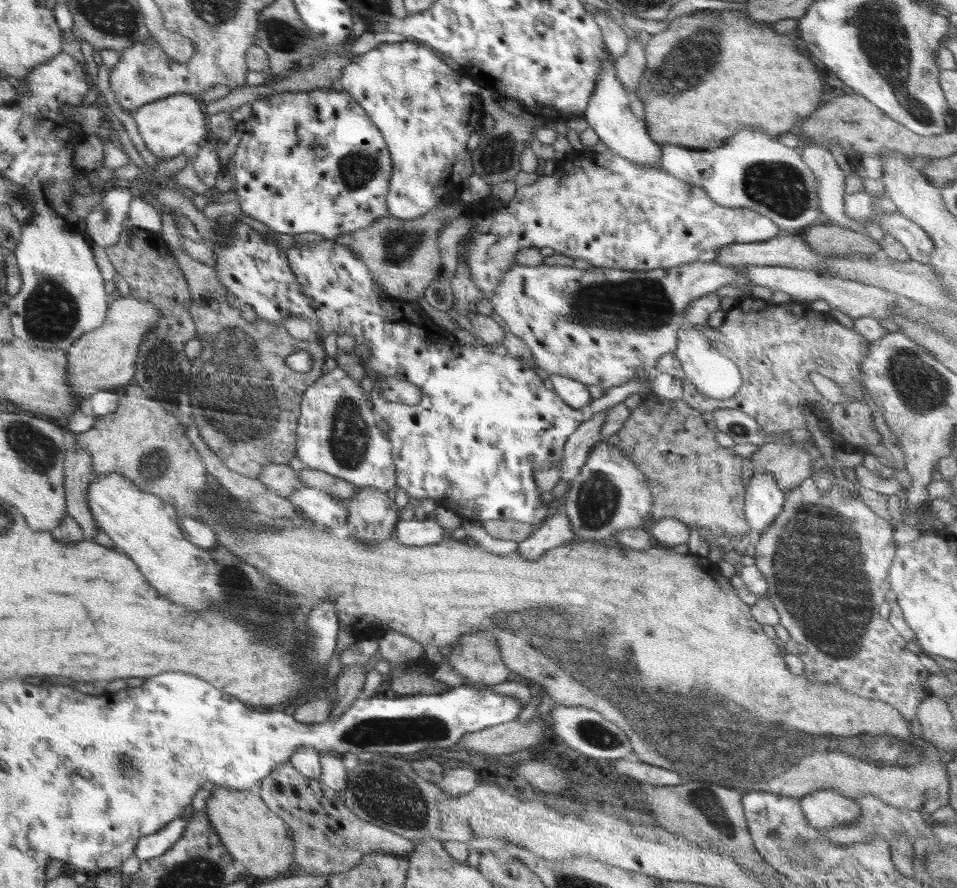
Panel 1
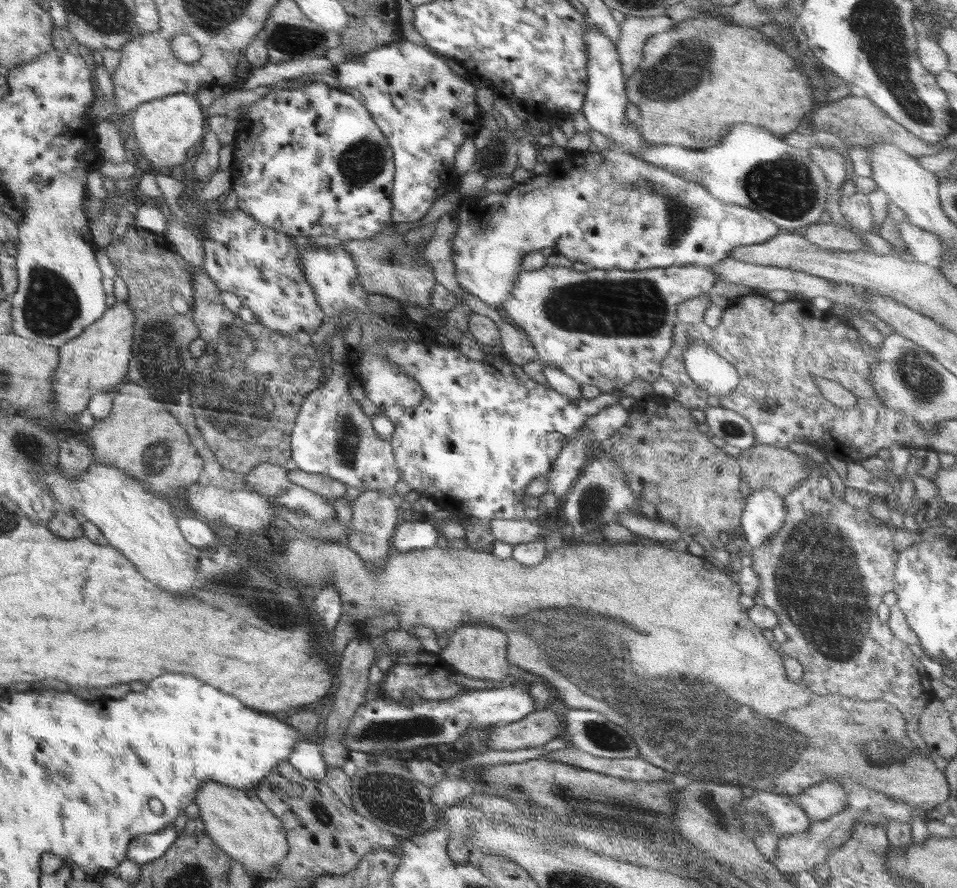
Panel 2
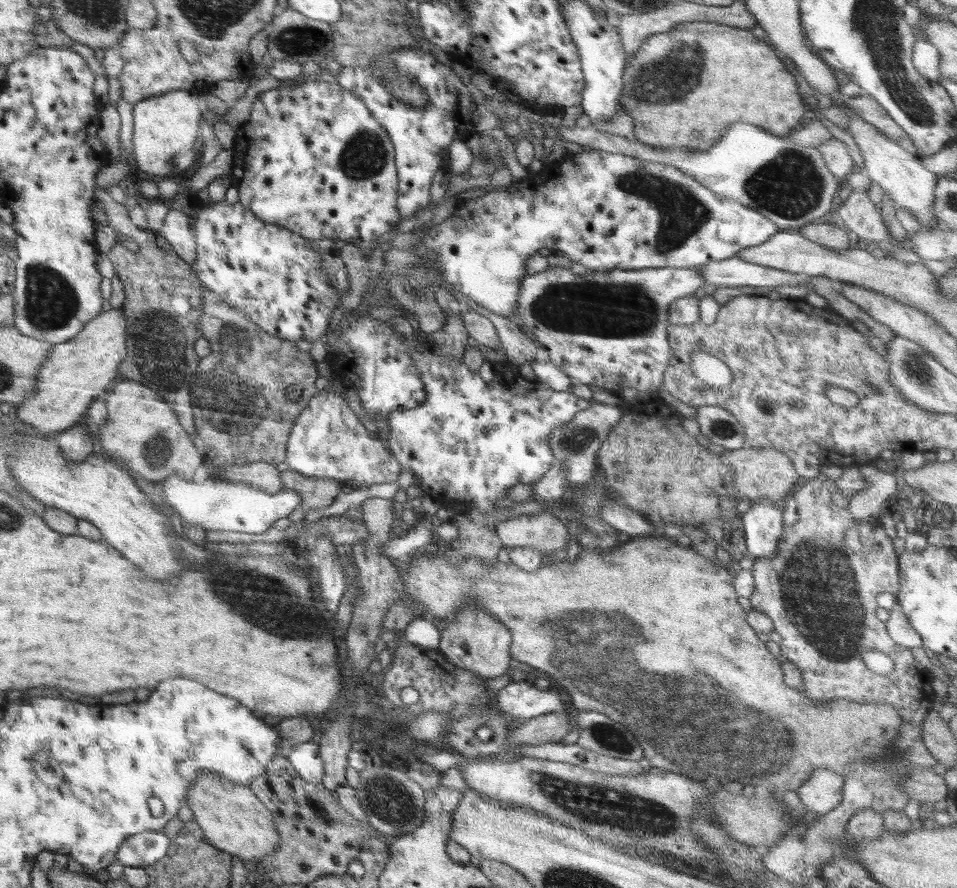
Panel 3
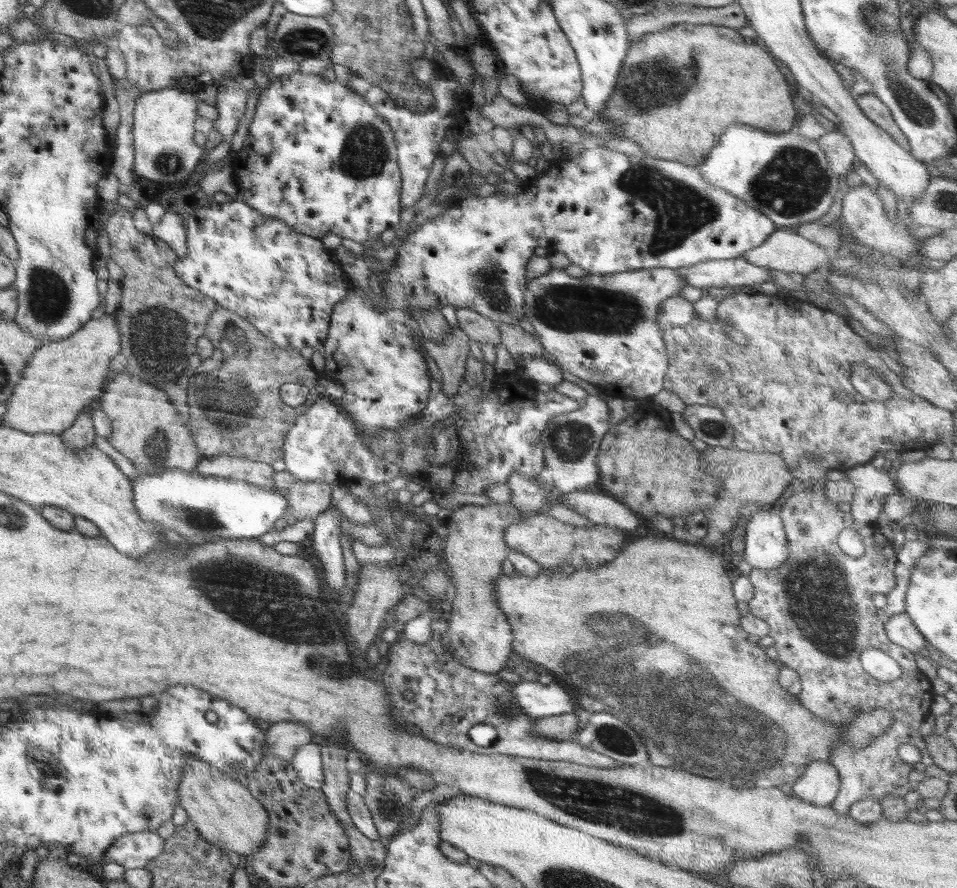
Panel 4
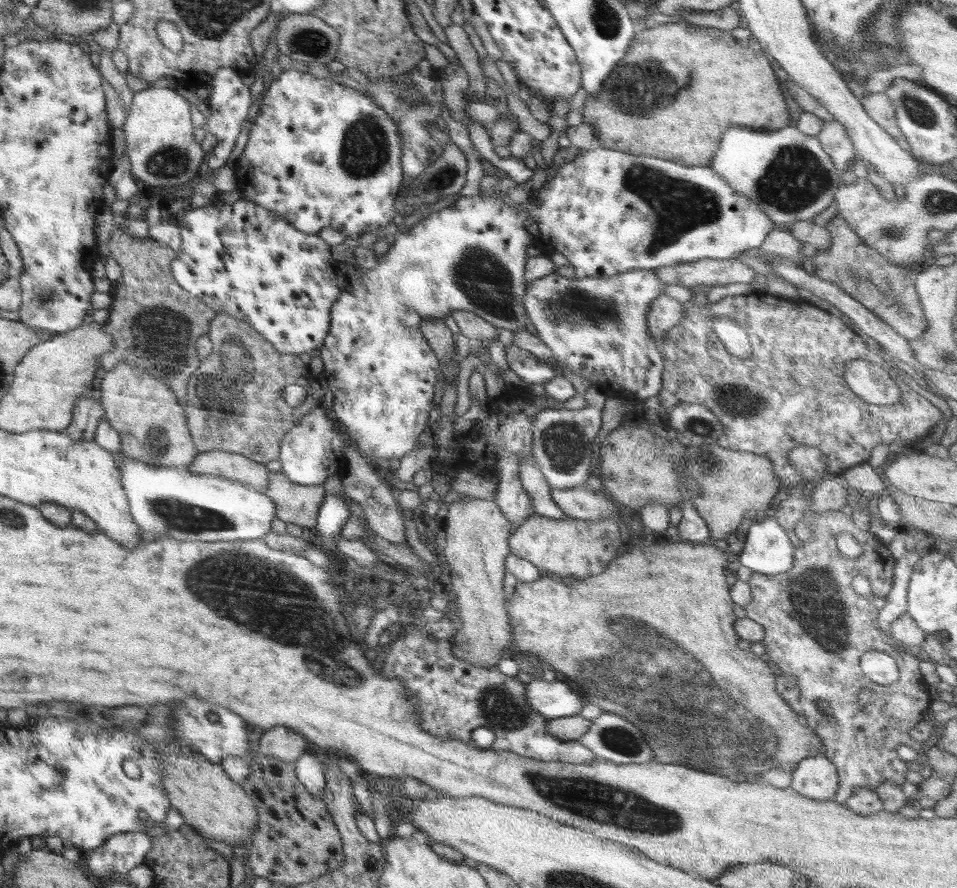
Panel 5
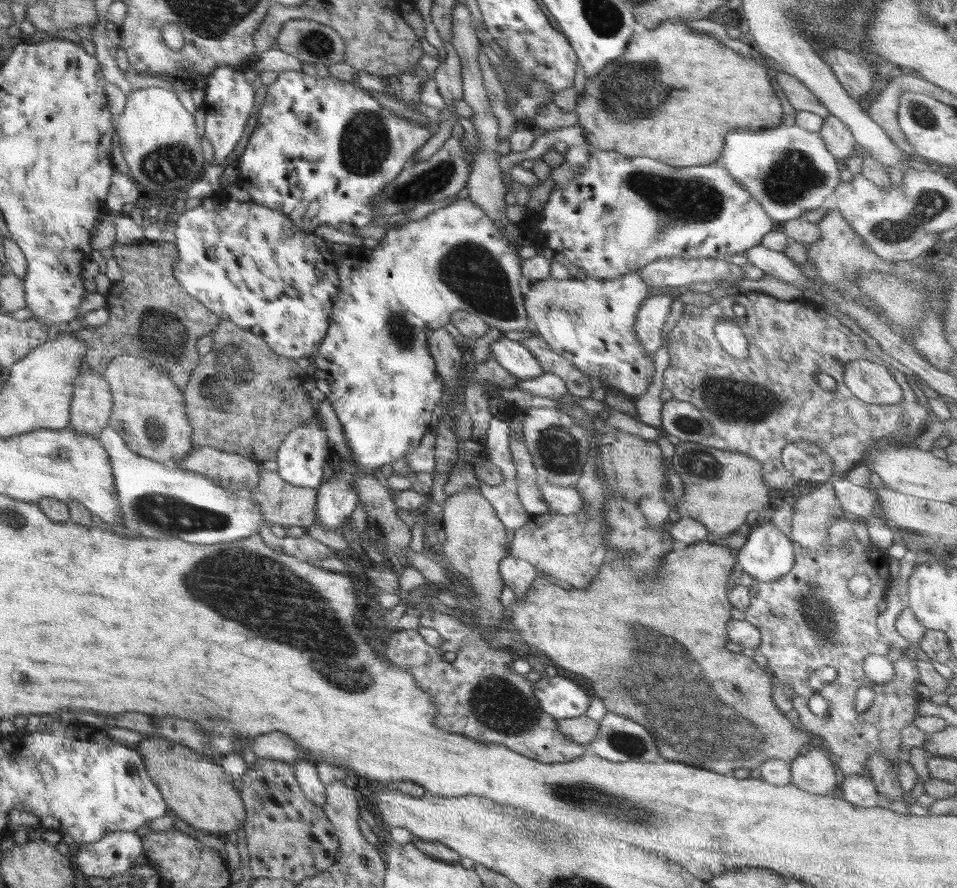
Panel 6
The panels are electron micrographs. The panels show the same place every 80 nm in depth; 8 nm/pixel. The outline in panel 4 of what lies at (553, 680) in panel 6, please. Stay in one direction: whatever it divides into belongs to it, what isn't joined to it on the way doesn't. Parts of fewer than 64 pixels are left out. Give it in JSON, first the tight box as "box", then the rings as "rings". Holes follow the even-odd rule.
{"box":[511,681,577,719],"rings":[[[523,681],[513,685],[511,690],[514,700],[520,708],[532,718],[540,719],[547,716],[574,713],[577,712],[576,700],[574,700],[568,692],[558,683],[552,682],[548,685],[541,684],[539,681]]]}

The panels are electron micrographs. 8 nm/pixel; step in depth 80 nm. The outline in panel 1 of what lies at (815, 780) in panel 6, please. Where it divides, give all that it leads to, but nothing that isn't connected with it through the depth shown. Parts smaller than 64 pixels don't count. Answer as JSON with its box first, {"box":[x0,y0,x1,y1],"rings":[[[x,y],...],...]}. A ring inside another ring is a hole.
{"box":[800,790,861,832],"rings":[[[819,790],[811,792],[803,796],[800,801],[800,806],[804,816],[807,818],[806,824],[812,825],[818,832],[822,832],[828,827],[851,823],[854,819],[859,819],[861,810],[860,807],[851,798],[845,797],[830,790]]]}

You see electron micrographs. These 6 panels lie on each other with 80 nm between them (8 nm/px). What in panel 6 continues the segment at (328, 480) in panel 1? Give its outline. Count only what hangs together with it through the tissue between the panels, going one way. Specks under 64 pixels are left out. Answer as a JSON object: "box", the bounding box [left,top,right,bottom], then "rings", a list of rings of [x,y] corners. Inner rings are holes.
{"box":[245,470,317,527],"rings":[[[262,470],[259,481],[249,490],[245,491],[250,499],[258,505],[258,509],[265,522],[269,525],[307,527],[316,521],[317,489],[294,486],[280,478],[277,472]]]}

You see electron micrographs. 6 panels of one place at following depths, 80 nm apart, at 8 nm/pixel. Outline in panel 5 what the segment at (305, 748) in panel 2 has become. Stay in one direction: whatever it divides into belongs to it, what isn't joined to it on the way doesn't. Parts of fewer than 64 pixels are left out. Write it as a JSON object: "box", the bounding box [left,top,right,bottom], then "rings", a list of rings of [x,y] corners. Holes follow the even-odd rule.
{"box":[294,748,325,799],"rings":[[[308,748],[300,758],[294,761],[294,764],[297,779],[304,785],[304,788],[315,798],[322,799],[325,774],[321,754]]]}

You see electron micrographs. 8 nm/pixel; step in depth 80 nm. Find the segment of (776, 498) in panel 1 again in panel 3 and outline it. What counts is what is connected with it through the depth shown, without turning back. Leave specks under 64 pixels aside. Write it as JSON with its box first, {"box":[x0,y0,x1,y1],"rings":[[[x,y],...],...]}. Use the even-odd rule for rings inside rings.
{"box":[742,499,783,559],"rings":[[[758,499],[742,517],[744,540],[748,554],[753,559],[772,558],[778,550],[783,531],[781,503]]]}

